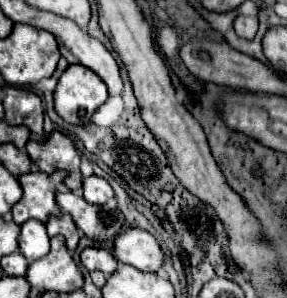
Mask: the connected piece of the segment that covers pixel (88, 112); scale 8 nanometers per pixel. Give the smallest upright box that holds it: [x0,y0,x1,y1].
[55,64,107,124]

